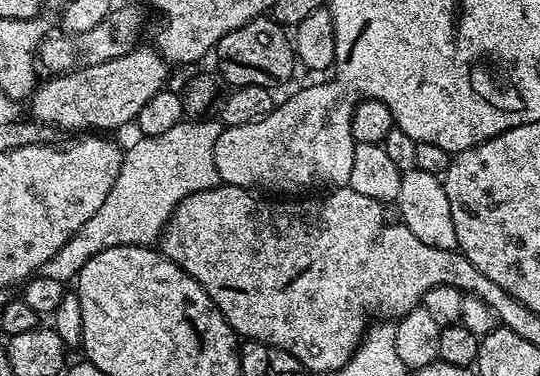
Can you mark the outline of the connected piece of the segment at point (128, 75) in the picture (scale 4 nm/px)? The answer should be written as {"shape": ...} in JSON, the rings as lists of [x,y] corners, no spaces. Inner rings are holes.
{"shape":[[[136,48],[125,56],[107,60],[103,64],[82,66],[81,69],[70,70],[67,74],[46,77],[44,79],[46,82],[42,81],[31,95],[32,117],[47,126],[54,128],[66,126],[69,130],[77,130],[73,132],[113,132],[109,130],[117,130],[128,122],[130,125],[136,119],[139,108],[143,108],[143,104],[147,104],[151,96],[166,89],[168,82],[165,81],[168,80],[169,70],[171,70],[170,63],[166,62],[156,49],[143,49]]]}

